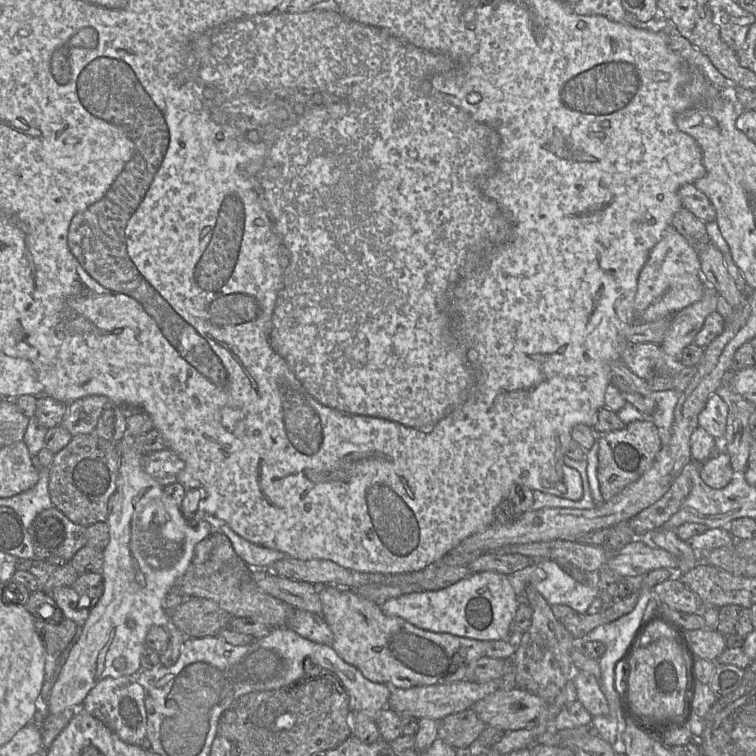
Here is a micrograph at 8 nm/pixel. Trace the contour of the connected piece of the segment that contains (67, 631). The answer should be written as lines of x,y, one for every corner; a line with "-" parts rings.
66,617
58,624
35,620
34,626
49,655
61,654
74,638
78,628
73,620

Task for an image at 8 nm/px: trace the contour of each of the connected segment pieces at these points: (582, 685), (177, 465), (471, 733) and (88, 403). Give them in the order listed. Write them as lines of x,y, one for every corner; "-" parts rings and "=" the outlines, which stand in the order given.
575,671
571,680
576,688
577,700
592,717
609,713
607,699
599,682
592,674
585,671
=
165,448
144,455
142,467
162,487
166,487
177,481
178,474
184,468
184,462
173,451
=
472,708
450,714
438,721
438,737
458,749
471,746
486,725
=
90,395
74,400
68,404
62,425
72,436
92,433
103,410
109,404
111,404
109,399
101,395

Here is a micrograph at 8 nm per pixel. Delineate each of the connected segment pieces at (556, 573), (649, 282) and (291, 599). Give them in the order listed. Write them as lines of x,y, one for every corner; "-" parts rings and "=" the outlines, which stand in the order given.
541,560
534,562
531,566
507,575
507,578
514,589
518,603
526,602
525,589
527,586
533,586
550,606
564,604
578,613
586,613
593,599
598,596
598,573
587,573
587,582
579,583
567,574
556,562
552,560
=
670,226
662,239
650,251
648,259
639,273
634,299
635,315
640,320
642,313
668,289
684,286
699,287
702,280
698,253
675,228
=
252,569
252,576
264,593
282,600
291,608
321,615
322,605
316,586
279,576
270,570

